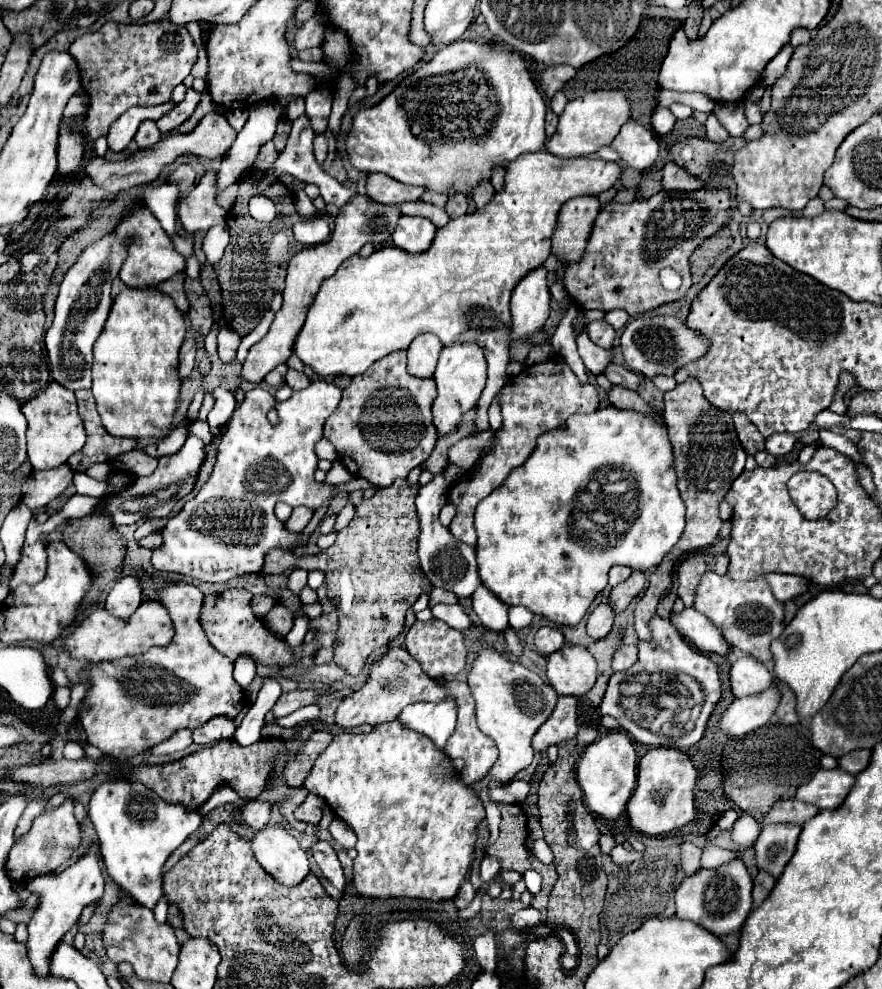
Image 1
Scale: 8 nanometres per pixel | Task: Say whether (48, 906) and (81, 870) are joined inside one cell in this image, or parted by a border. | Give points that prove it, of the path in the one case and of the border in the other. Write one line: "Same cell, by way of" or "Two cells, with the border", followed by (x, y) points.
Same cell, by way of (65, 892)

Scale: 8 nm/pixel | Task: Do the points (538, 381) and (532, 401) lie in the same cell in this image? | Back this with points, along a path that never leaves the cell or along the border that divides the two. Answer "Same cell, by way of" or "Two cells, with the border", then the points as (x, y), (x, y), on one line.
Same cell, by way of (543, 393)

